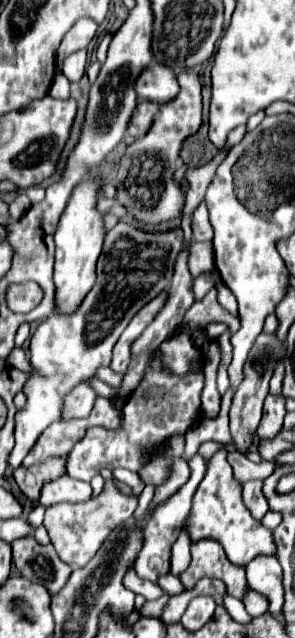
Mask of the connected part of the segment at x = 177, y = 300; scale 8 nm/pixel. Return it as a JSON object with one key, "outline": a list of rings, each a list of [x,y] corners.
{"outline":[[[191,242],[179,252],[179,258],[177,258],[177,262],[175,262],[175,274],[173,274],[171,286],[167,288],[167,304],[163,306],[163,312],[159,312],[159,316],[151,322],[151,326],[149,326],[149,328],[135,340],[135,344],[133,344],[133,360],[131,360],[131,364],[129,364],[129,370],[125,372],[123,384],[117,388],[121,394],[129,394],[129,392],[135,390],[135,386],[139,386],[139,382],[141,382],[141,378],[143,378],[143,374],[145,374],[147,362],[149,362],[151,356],[155,354],[155,348],[157,348],[163,340],[167,340],[171,334],[175,334],[175,332],[179,330],[185,312],[187,312],[187,310],[193,306],[193,302],[195,302],[195,294],[193,294],[193,276],[191,276],[189,266],[187,266],[189,246],[191,246]]]}

